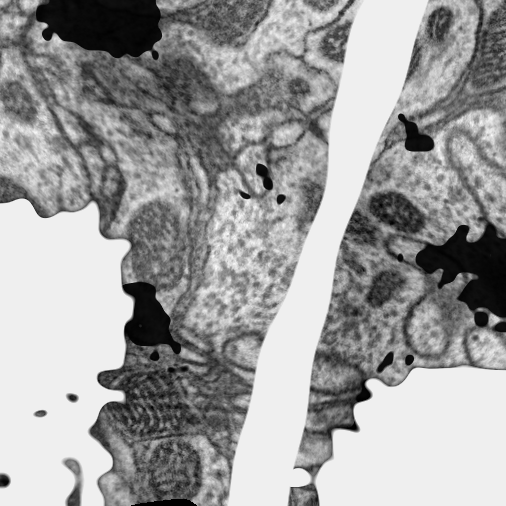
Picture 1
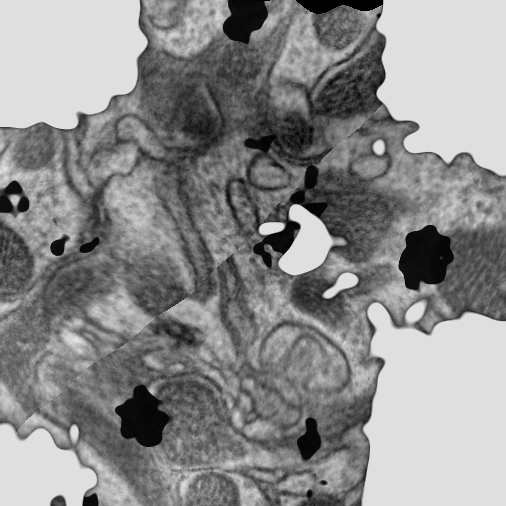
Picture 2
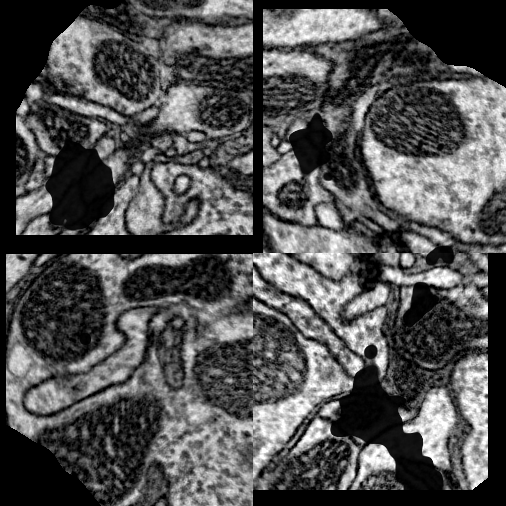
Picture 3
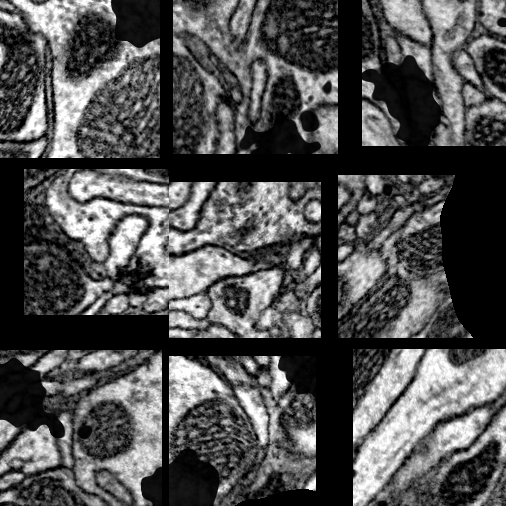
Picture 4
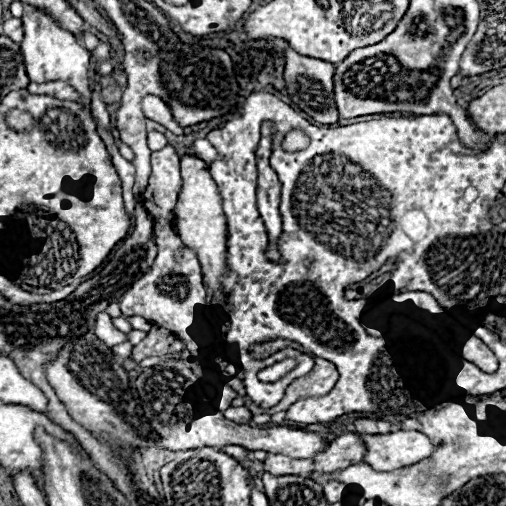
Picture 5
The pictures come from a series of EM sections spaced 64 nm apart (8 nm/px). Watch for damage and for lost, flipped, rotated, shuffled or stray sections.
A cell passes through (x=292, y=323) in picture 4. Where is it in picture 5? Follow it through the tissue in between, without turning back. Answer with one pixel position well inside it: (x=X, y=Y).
(x=158, y=343)

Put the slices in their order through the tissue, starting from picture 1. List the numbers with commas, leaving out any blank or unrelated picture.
1, 2, 5, 3, 4

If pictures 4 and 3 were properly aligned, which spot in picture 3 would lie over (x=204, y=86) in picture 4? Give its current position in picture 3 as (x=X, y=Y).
(x=196, y=357)

